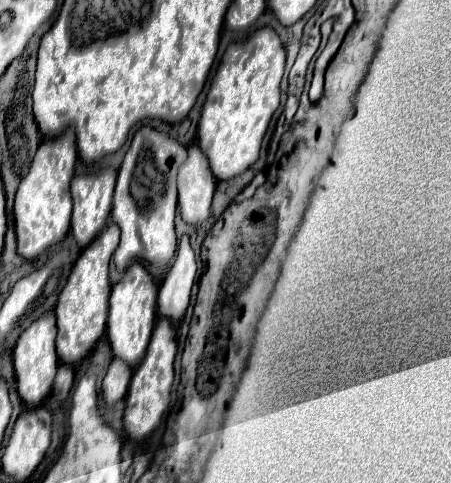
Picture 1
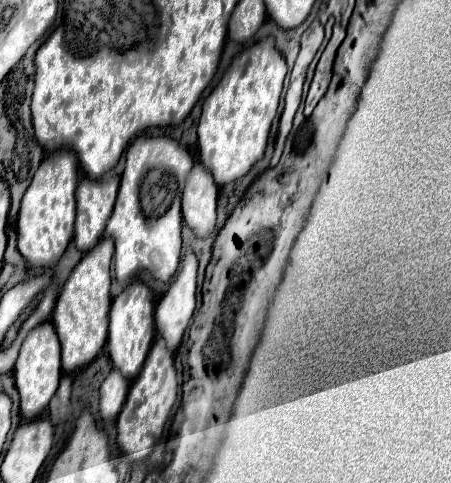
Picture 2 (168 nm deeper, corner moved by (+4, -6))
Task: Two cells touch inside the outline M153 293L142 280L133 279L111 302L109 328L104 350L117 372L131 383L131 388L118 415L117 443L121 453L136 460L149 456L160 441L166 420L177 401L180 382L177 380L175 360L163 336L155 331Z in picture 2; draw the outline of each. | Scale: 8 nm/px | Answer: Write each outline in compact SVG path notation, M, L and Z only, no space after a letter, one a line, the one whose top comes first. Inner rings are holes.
M133 279L126 288L111 302L109 328L104 350L109 353L110 361L117 372L128 381L139 376L144 361L155 340L155 305L153 293L142 280Z
M156 334L139 376L135 378L135 381L130 382L131 388L115 422L115 425L118 424L118 429L115 428L116 440L121 453L126 456L134 456L136 460L149 456L161 439L164 424L171 414L172 406L177 401L180 385L176 377L174 358L163 336Z

